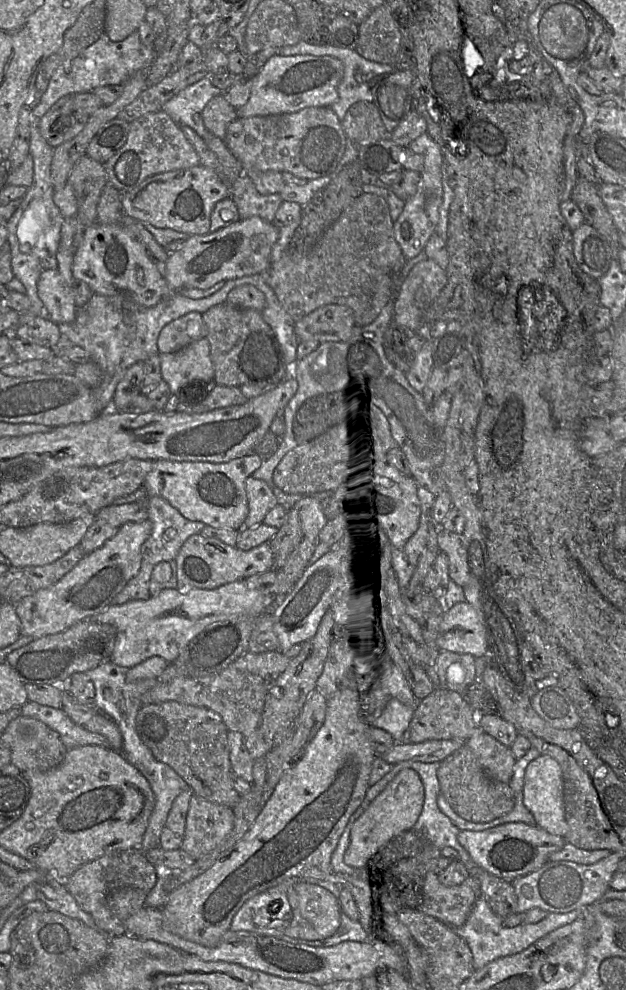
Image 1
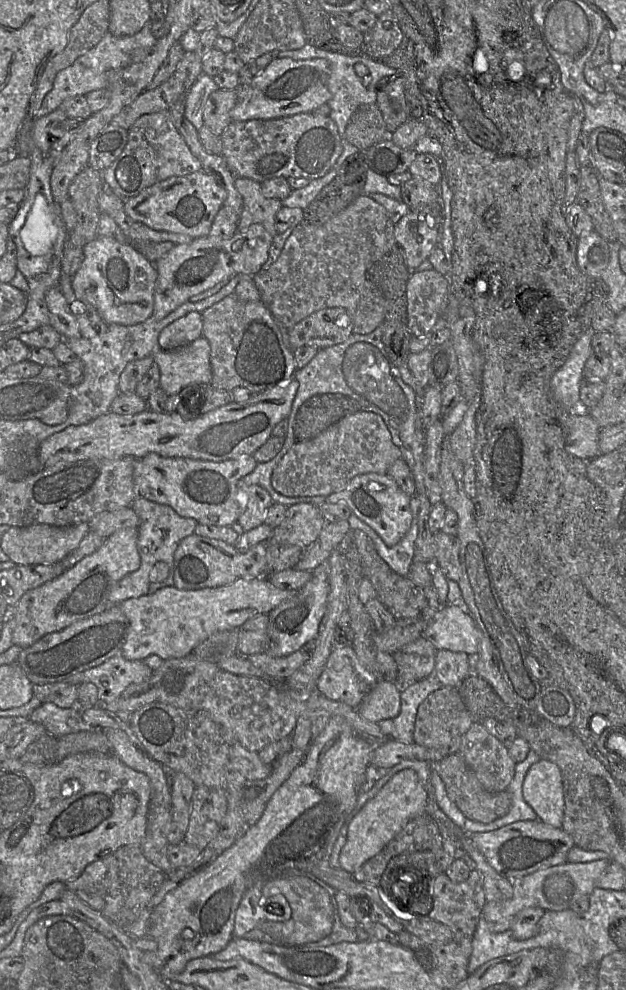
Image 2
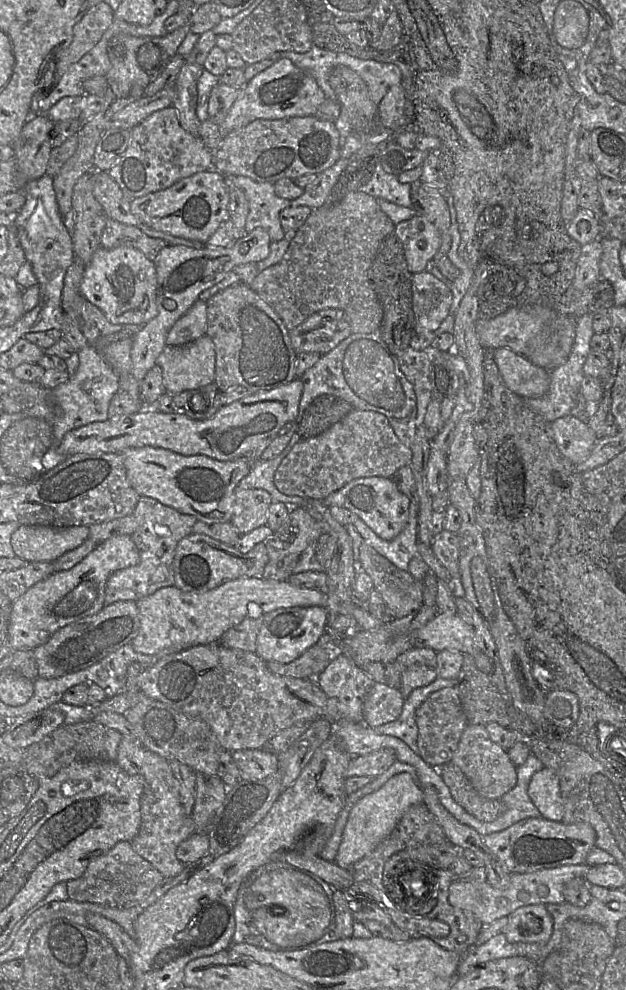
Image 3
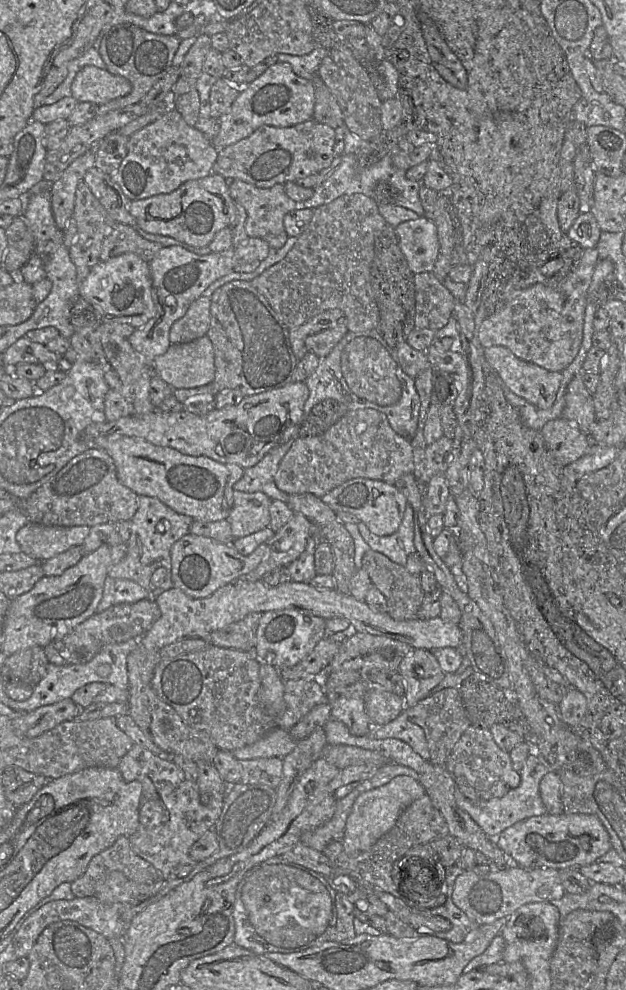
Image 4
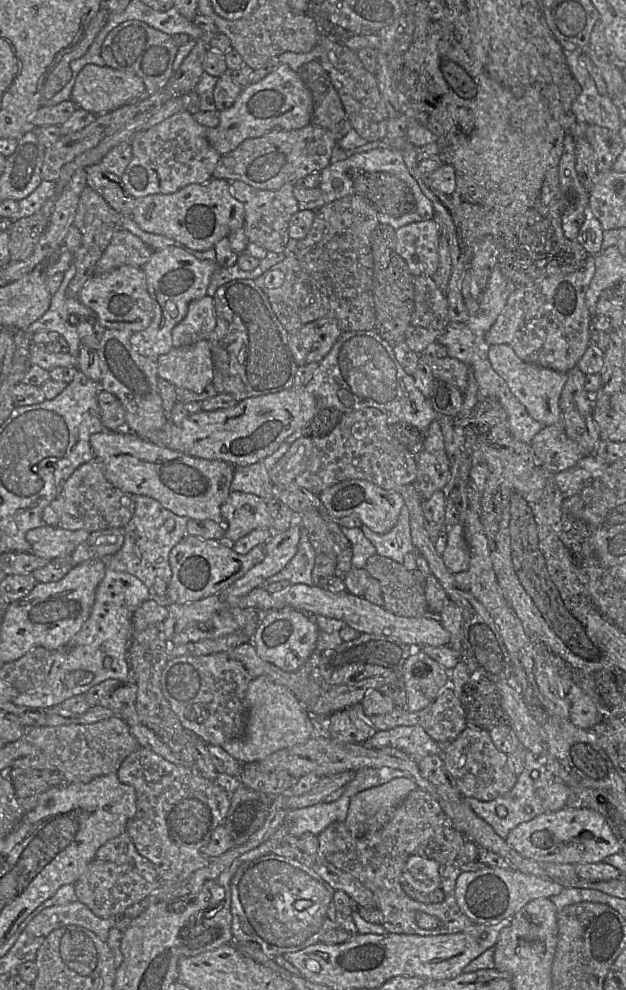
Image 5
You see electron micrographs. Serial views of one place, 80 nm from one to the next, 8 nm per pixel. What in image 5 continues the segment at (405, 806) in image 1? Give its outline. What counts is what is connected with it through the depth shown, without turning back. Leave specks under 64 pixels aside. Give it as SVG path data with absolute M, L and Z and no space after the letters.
M395 778L355 795L345 824L354 837L361 837L384 827L398 805L417 788L413 779Z

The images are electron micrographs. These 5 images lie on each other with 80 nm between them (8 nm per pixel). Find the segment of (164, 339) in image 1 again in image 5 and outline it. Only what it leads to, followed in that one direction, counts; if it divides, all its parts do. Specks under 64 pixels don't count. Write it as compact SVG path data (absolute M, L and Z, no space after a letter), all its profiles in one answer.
M205 295L193 300L188 305L185 317L172 329L173 346L189 346L201 340L208 340L215 326L213 298Z

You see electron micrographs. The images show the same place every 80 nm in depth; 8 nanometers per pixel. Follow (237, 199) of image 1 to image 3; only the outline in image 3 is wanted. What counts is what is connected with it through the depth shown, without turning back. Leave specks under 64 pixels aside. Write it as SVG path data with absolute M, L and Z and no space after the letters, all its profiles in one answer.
M232 176L232 182L243 191L248 202L244 227L246 233L263 228L272 242L281 240L285 233L280 225L279 214L291 207L291 201L278 197L272 183L256 182L244 176Z

